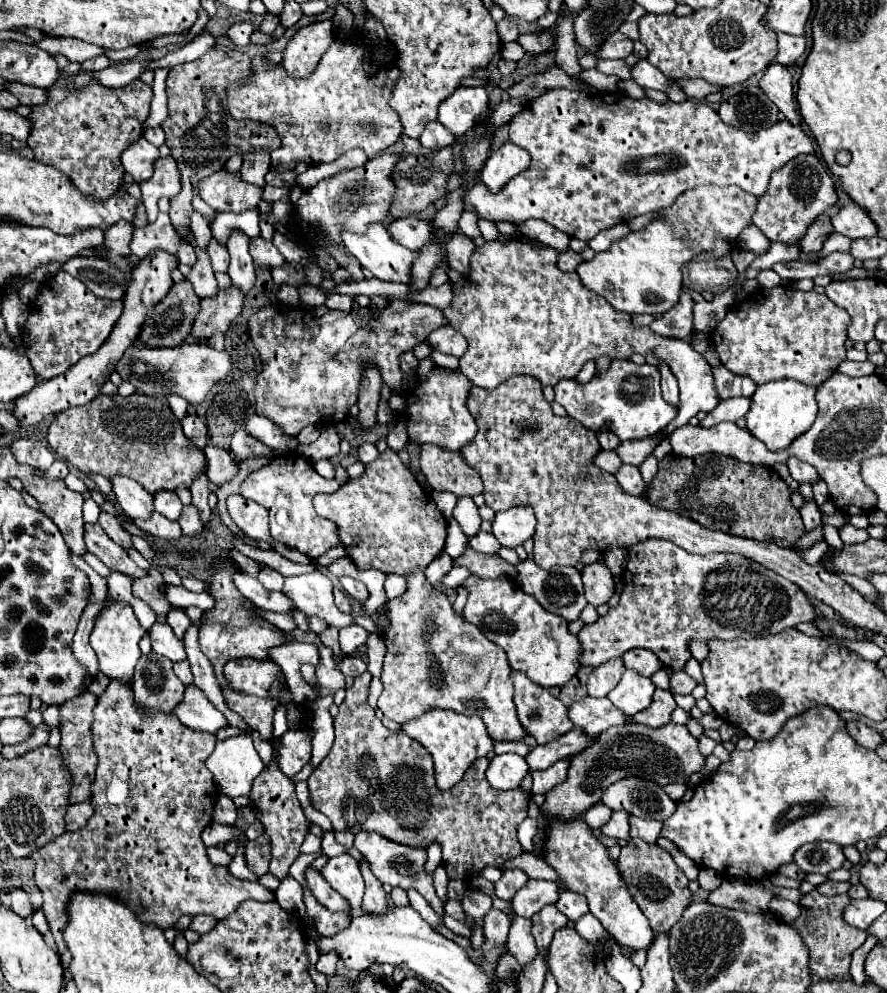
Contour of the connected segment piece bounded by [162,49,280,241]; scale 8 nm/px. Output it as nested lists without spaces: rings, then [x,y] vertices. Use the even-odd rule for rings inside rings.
[[[216,49],[206,51],[200,59],[176,65],[166,79],[168,95],[168,117],[162,123],[166,133],[166,145],[172,151],[172,157],[178,161],[182,173],[182,191],[170,199],[170,219],[178,235],[186,241],[184,229],[190,225],[192,197],[198,193],[198,183],[220,171],[232,155],[248,155],[256,151],[274,151],[280,147],[278,133],[274,127],[258,121],[236,121],[228,111],[226,89],[232,83],[248,79],[252,73],[252,61],[242,51],[232,51],[224,55]]]

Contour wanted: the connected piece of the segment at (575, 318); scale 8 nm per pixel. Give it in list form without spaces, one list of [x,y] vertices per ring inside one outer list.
[[[516,235],[506,241],[486,241],[482,247],[474,249],[470,257],[470,271],[464,275],[464,279],[468,281],[468,285],[454,285],[454,299],[444,309],[444,315],[448,317],[450,327],[458,329],[468,339],[468,351],[464,357],[460,357],[460,371],[468,375],[470,381],[478,387],[494,389],[514,375],[530,375],[536,377],[542,387],[554,387],[558,379],[574,379],[586,361],[596,361],[602,355],[608,355],[610,359],[630,359],[634,353],[640,353],[644,357],[652,353],[670,367],[680,385],[678,415],[668,423],[668,427],[664,427],[650,439],[620,443],[616,453],[626,465],[640,467],[642,461],[652,455],[654,447],[676,427],[686,425],[698,411],[712,411],[720,401],[718,393],[714,391],[712,367],[698,351],[692,349],[686,339],[670,339],[656,335],[650,327],[634,327],[630,315],[614,311],[610,303],[606,303],[606,299],[582,285],[576,273],[562,273],[558,269],[558,251],[552,247],[532,245],[524,235]]]

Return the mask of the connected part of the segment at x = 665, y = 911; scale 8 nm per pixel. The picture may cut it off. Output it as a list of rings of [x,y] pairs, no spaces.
[[[628,839],[628,843],[620,849],[620,857],[616,859],[618,871],[626,883],[626,889],[642,909],[642,913],[650,921],[650,929],[654,933],[668,933],[672,925],[682,917],[684,909],[690,905],[690,889],[688,879],[672,861],[672,855],[662,849],[658,843],[646,843],[642,839]]]

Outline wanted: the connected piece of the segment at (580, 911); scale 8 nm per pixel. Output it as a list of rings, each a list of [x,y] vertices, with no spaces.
[[[560,891],[560,899],[558,899],[556,907],[558,907],[570,921],[578,921],[582,915],[588,913],[586,897],[582,897],[580,893],[574,893],[574,891]]]

